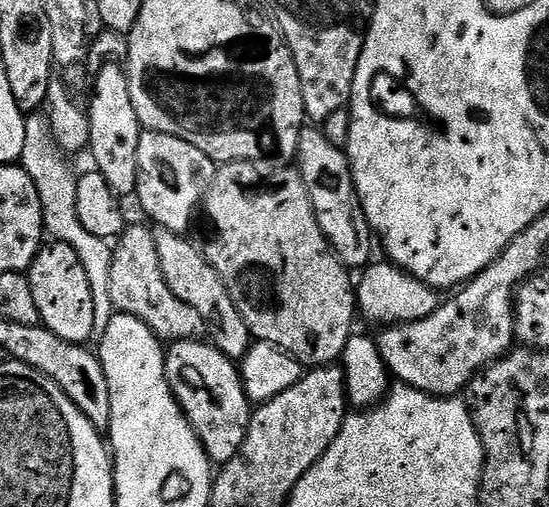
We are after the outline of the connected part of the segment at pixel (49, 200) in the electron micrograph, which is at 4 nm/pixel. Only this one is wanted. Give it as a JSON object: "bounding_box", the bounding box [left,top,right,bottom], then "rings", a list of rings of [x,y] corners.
{"bounding_box":[21,114,117,334],"rings":[[[43,114],[27,116],[25,126],[25,150],[21,166],[33,178],[37,186],[37,194],[41,198],[43,211],[43,227],[52,241],[73,246],[77,250],[77,258],[81,258],[81,266],[85,266],[85,274],[89,274],[89,290],[93,290],[93,314],[95,315],[96,333],[102,334],[109,322],[117,315],[113,306],[113,297],[109,290],[109,273],[113,270],[113,248],[108,241],[93,238],[85,226],[81,226],[81,218],[77,218],[77,182],[79,176],[71,169],[68,157],[59,149],[58,142],[51,133],[51,121]]]}

